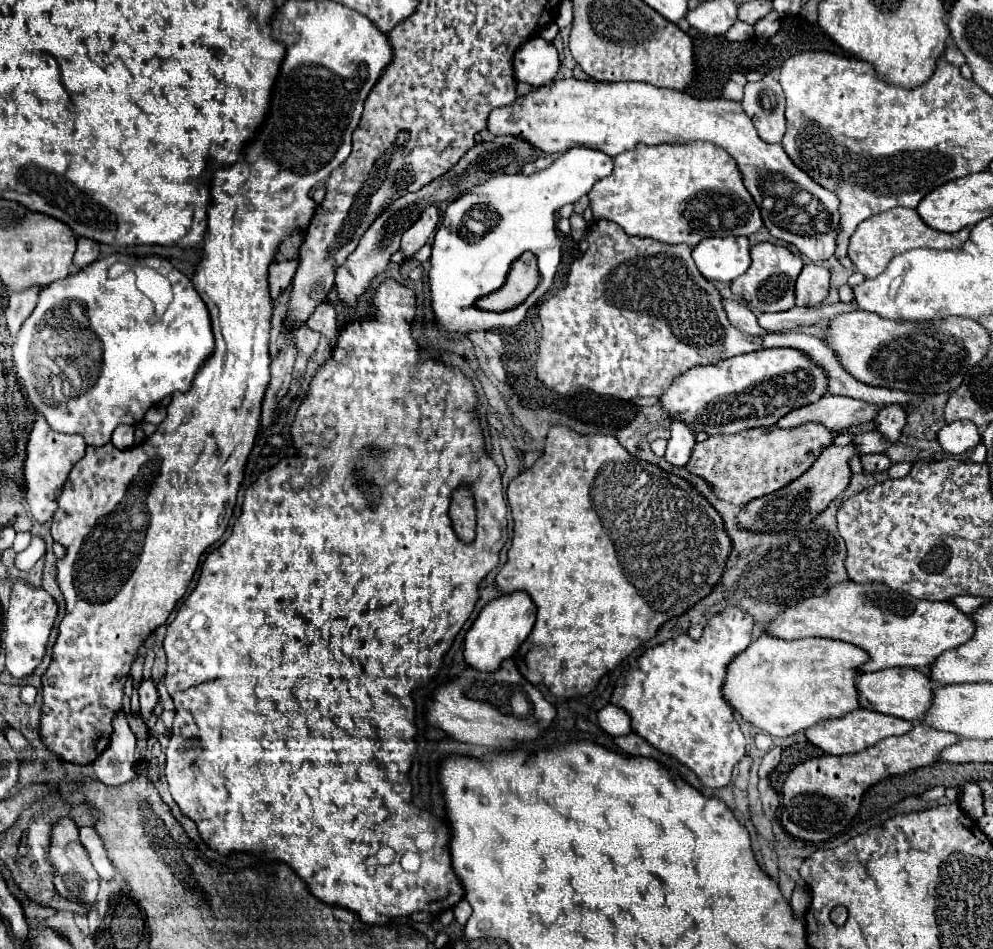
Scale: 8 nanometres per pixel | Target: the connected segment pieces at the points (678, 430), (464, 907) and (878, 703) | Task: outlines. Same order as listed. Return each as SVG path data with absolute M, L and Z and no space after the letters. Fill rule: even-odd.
M671 420L671 438L667 444L665 460L669 460L675 466L685 466L689 462L693 446L695 432L683 420Z
M461 900L455 908L453 908L453 914L455 914L455 922L461 925L465 925L471 916L472 908L467 900Z
M887 668L885 672L863 672L857 678L857 688L861 696L861 706L873 712L905 718L905 720L923 720L933 704L935 684L929 674L913 668Z

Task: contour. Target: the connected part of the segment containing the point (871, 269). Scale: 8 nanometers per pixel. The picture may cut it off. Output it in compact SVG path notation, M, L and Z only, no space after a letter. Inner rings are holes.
M893 208L889 212L881 212L877 216L871 216L869 220L863 220L861 226L853 232L849 240L849 258L855 264L857 272L861 272L865 278L875 278L879 276L887 264L891 262L893 256L907 252L911 248L931 248L931 250L957 250L969 240L971 228L963 228L955 234L939 232L927 226L921 216L915 210L909 208Z

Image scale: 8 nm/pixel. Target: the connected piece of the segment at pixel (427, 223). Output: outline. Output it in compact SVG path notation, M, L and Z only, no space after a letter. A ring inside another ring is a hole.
M431 206L429 210L425 210L421 214L421 218L403 234L403 240L401 240L401 252L405 254L405 258L413 258L421 246L427 244L429 236L433 234L433 230L437 228L437 222L439 222L439 212L437 212L437 206Z

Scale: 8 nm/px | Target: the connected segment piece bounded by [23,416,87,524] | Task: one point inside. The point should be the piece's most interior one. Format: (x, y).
(50, 456)

